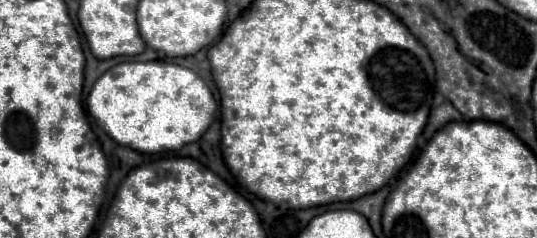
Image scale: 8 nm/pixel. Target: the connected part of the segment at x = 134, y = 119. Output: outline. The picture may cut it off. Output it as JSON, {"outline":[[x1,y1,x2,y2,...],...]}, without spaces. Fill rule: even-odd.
{"outline":[[163,60,129,61,111,67,95,81,87,109,119,145,141,153,163,153,197,141,211,125,217,103,205,81,187,67]]}

